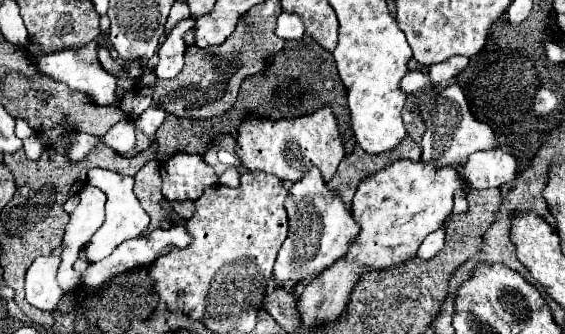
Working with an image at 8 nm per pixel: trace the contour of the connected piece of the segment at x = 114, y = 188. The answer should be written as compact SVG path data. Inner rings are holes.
M91 168L91 170L89 170L89 176L87 176L87 184L97 186L107 197L105 222L103 222L103 226L93 234L89 246L85 248L87 260L89 260L89 262L99 262L99 260L107 258L119 244L123 244L123 242L129 240L129 238L137 238L143 230L147 230L147 226L149 226L149 216L147 216L147 212L141 208L141 204L139 204L139 200L137 200L133 192L133 176L121 176L121 174L111 172L111 170Z

